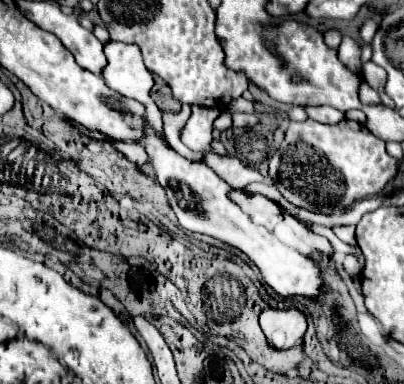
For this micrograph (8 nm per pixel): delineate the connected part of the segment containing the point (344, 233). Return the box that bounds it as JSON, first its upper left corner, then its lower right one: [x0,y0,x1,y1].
[333,225,357,246]

